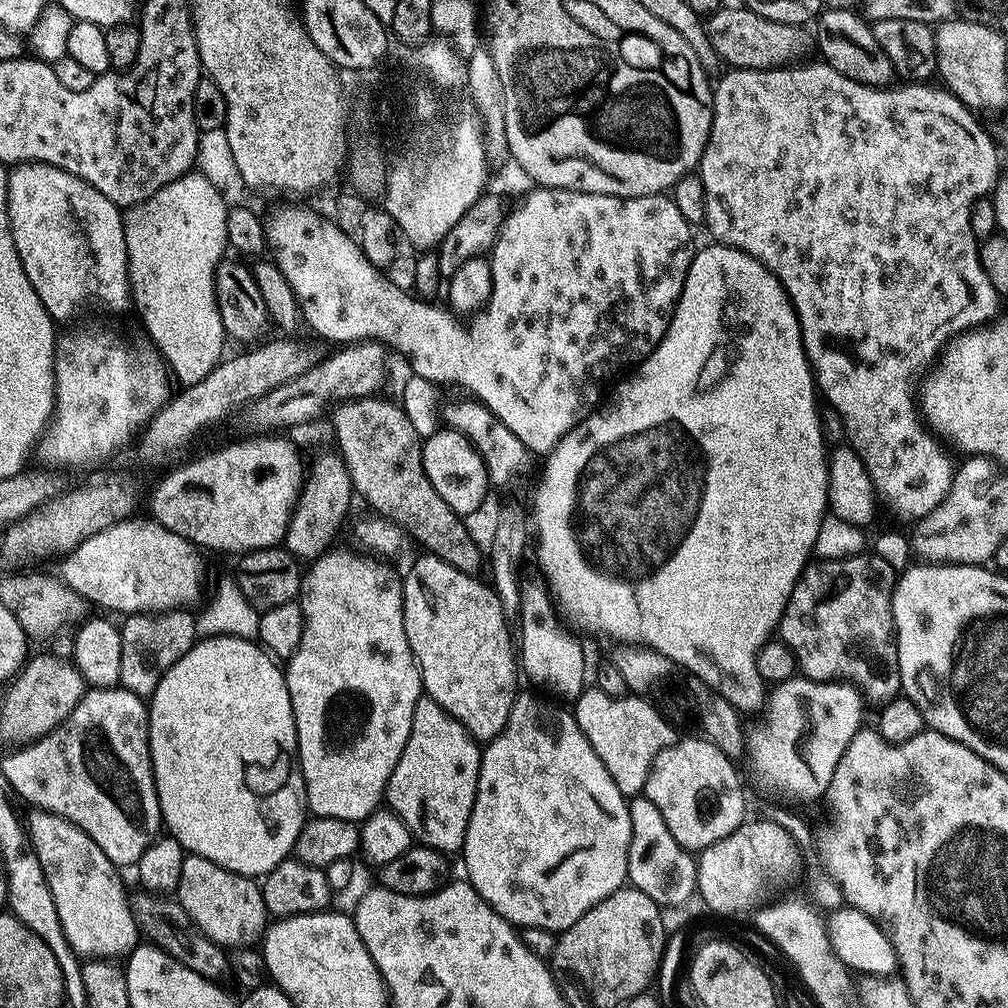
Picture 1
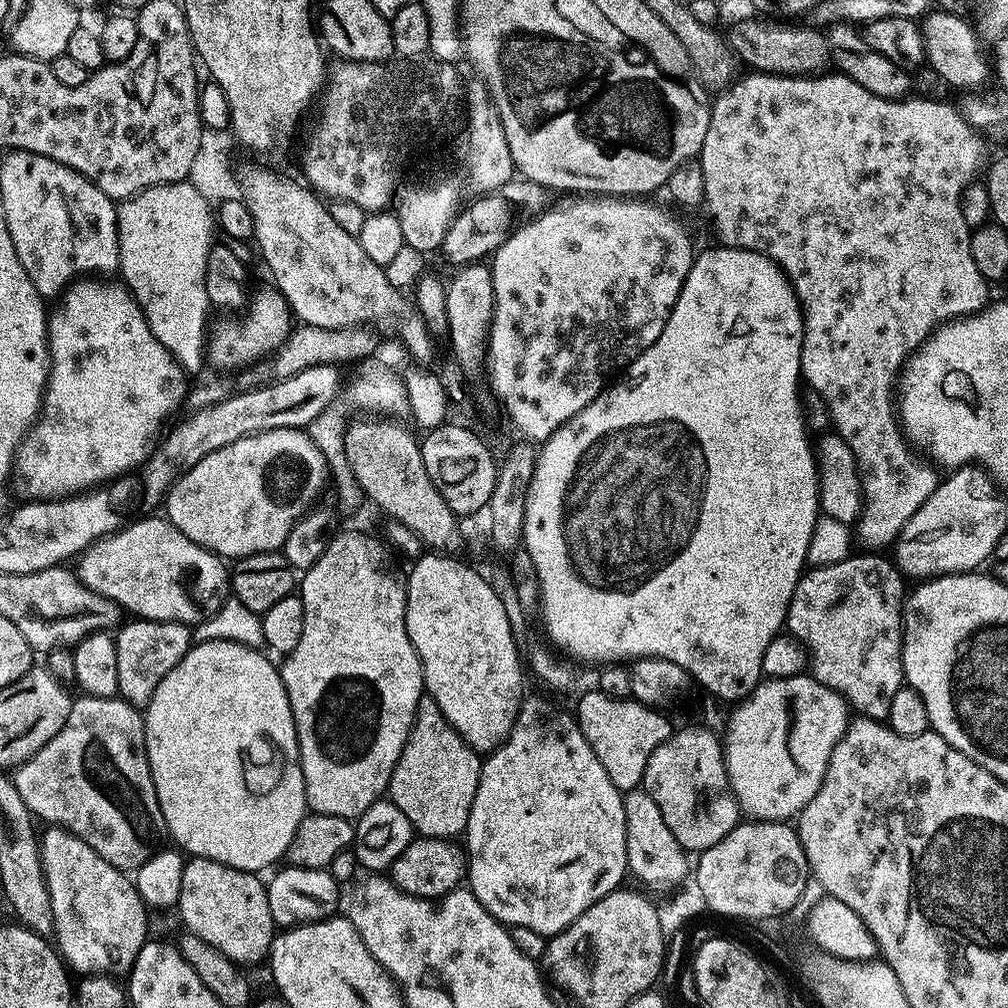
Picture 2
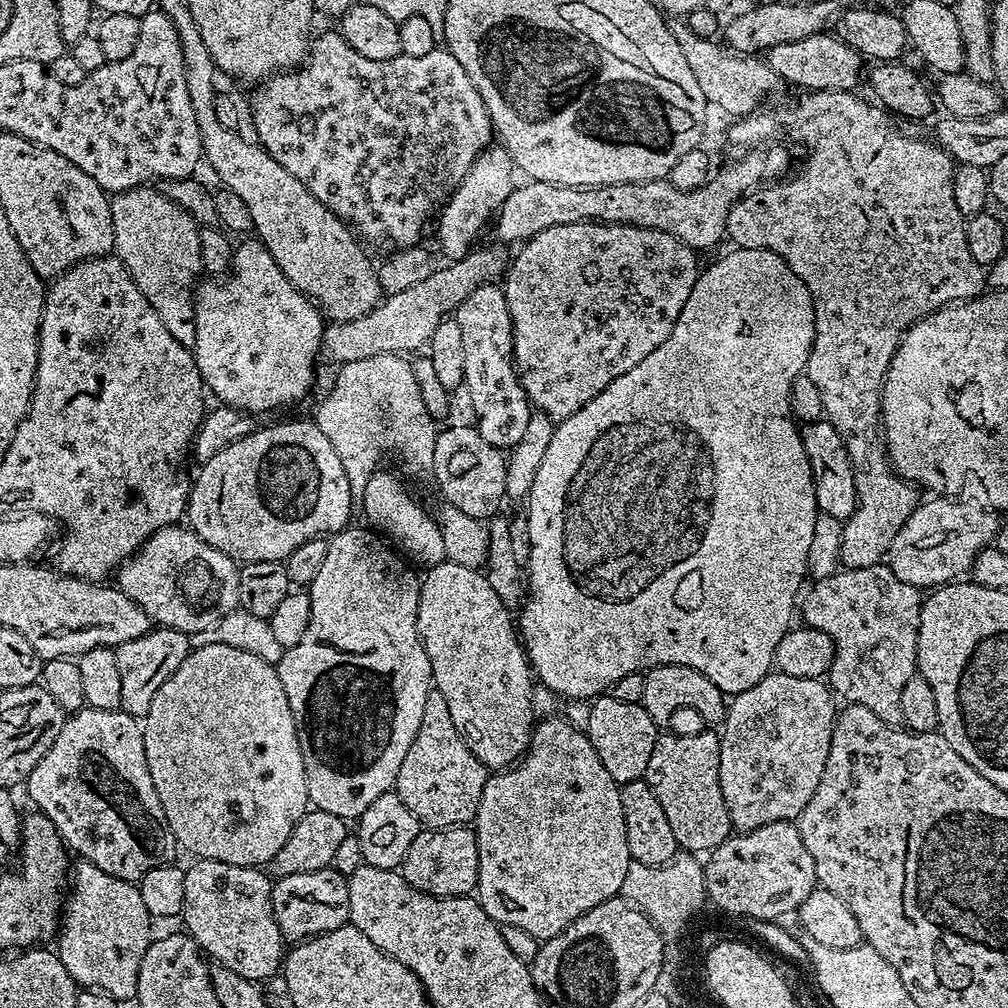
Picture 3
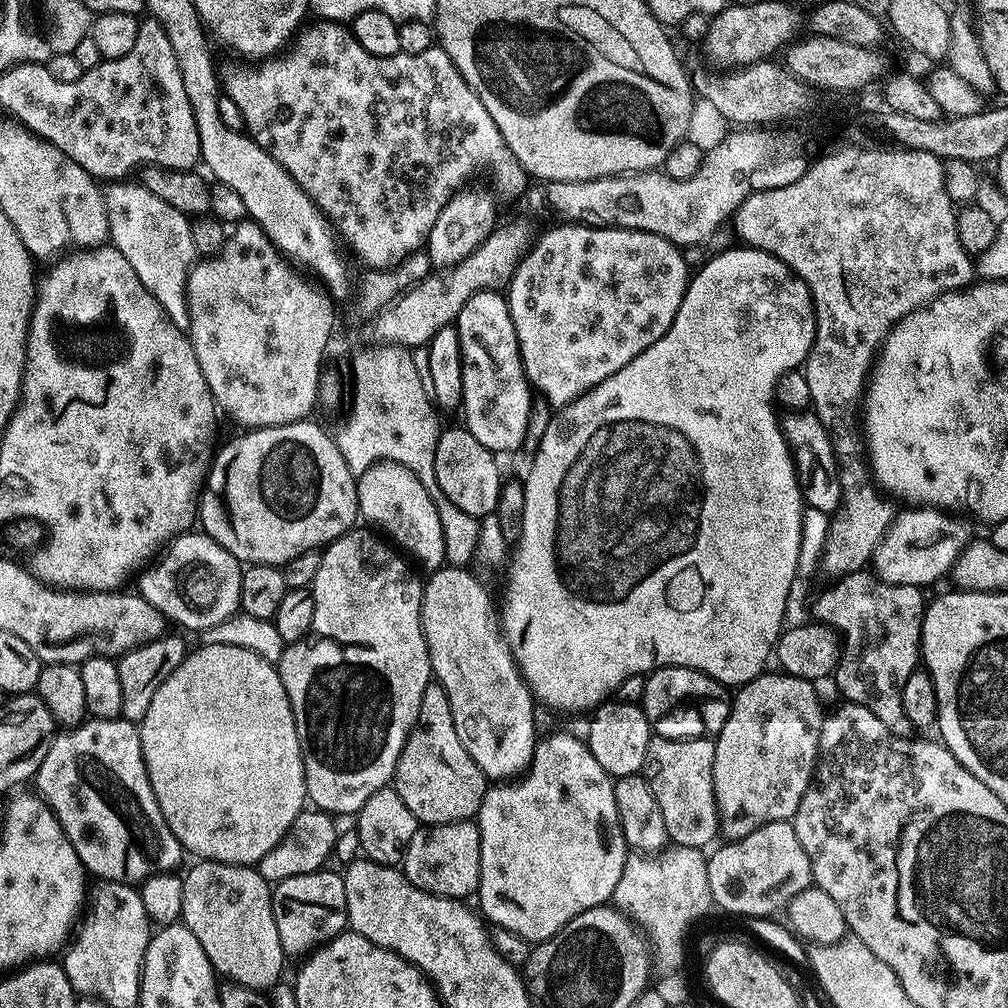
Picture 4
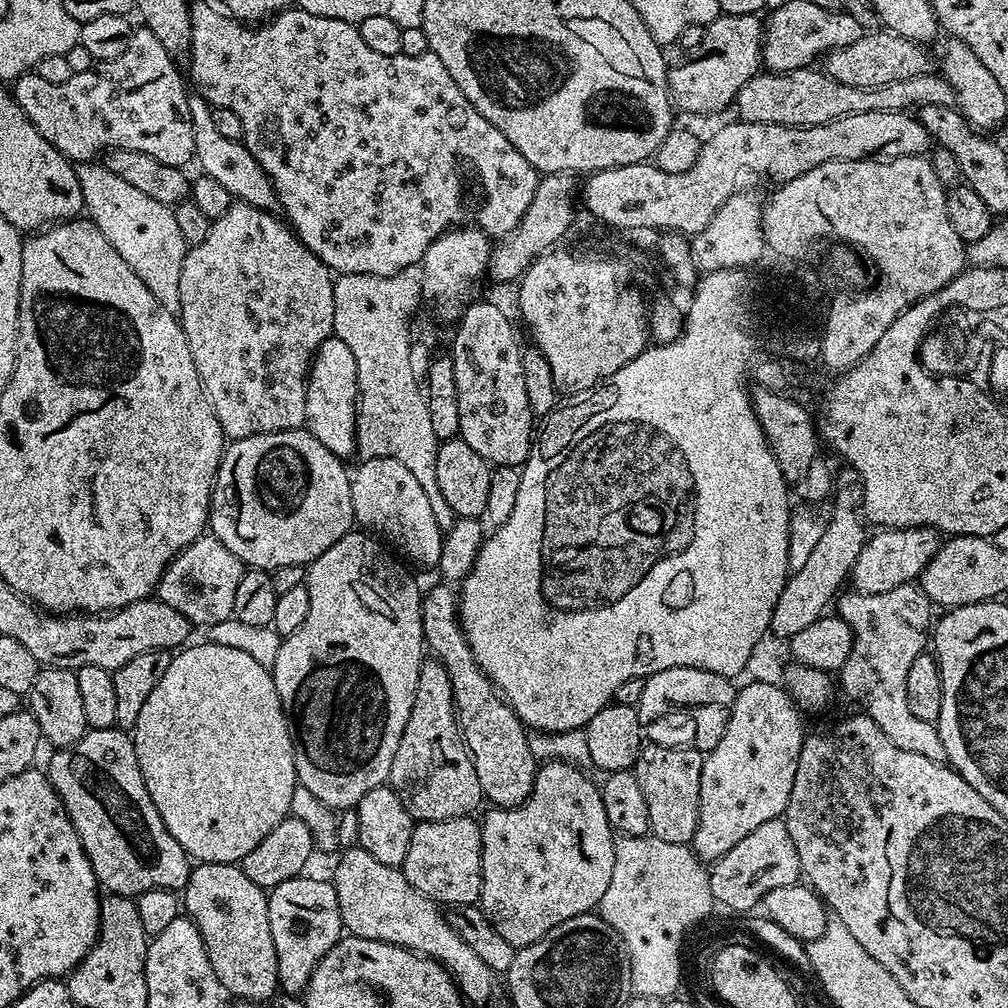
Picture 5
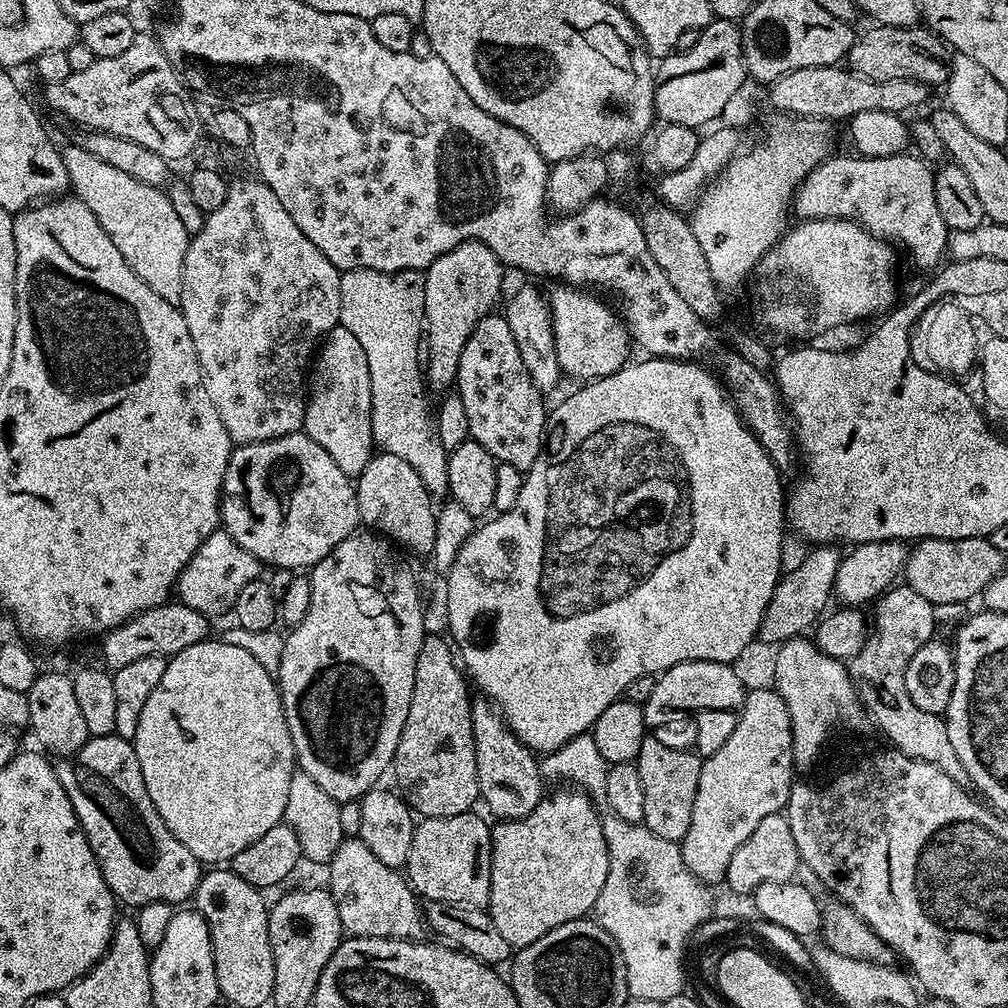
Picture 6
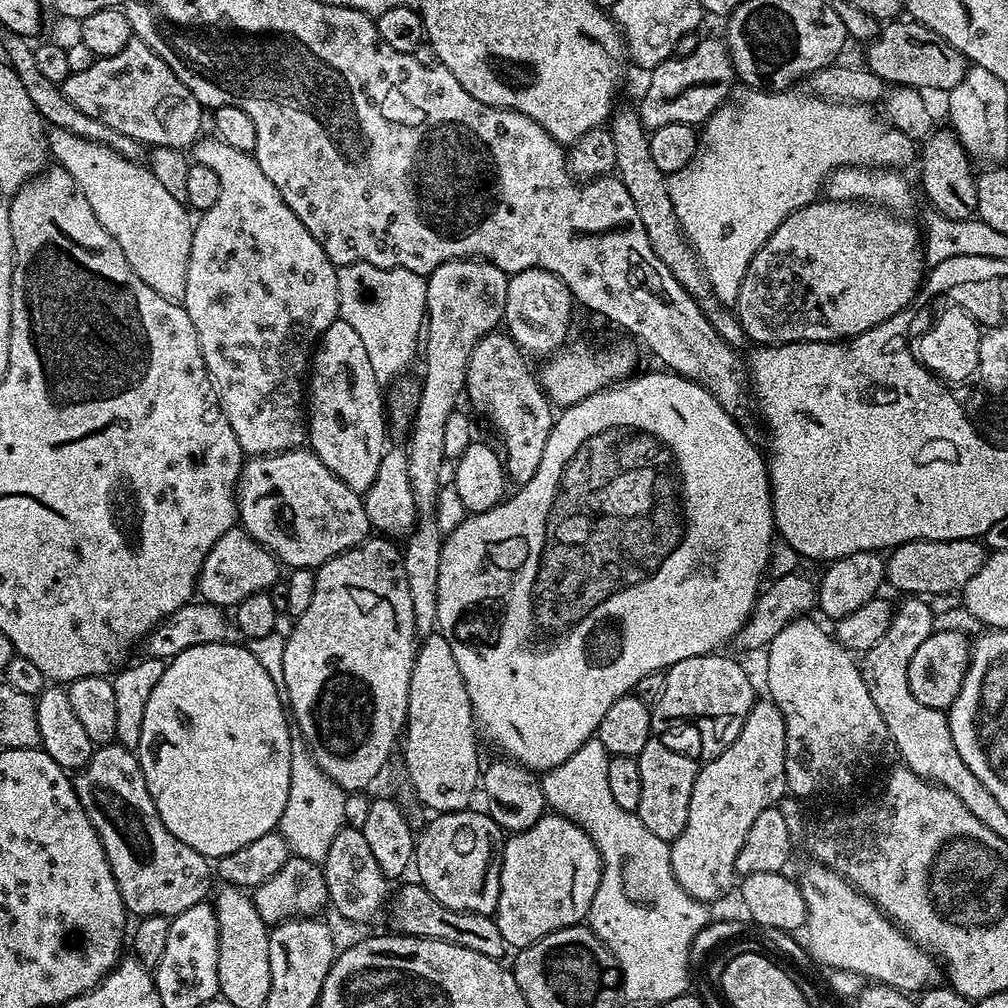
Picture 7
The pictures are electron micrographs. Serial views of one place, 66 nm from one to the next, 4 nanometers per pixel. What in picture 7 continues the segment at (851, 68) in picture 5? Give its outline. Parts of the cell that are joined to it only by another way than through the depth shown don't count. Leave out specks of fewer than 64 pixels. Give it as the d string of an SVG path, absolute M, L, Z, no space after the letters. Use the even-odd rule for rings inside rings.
M896 18L885 23L867 45L867 70L878 74L878 78L882 78L888 86L919 88L929 93L930 91L941 94L951 92L968 73L970 61L954 46L950 46L946 38L934 34L934 30L930 30L925 24L915 22L903 24L902 21L903 19Z

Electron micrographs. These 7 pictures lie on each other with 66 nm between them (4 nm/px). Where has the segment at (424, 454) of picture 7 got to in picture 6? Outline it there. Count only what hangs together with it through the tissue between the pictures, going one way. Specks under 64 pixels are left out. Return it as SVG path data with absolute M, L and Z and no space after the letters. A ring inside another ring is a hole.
M467 240L454 250L438 257L424 272L426 282L426 306L424 307L424 323L426 325L426 384L439 394L444 394L455 385L458 374L458 360L462 358L462 348L470 338L474 326L482 322L482 318L493 315L497 311L496 303L504 292L505 265L480 240Z

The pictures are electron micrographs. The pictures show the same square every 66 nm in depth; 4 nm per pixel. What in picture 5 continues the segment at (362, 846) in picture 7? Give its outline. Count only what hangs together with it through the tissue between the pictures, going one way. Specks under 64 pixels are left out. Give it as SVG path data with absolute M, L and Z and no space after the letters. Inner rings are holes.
M359 846L343 849L339 856L340 861L330 873L330 879L338 894L342 922L351 935L397 944L436 960L451 971L465 1001L484 1004L495 994L497 973L492 972L462 938L458 938L446 922L441 905L414 890L399 867L378 862L374 854Z

